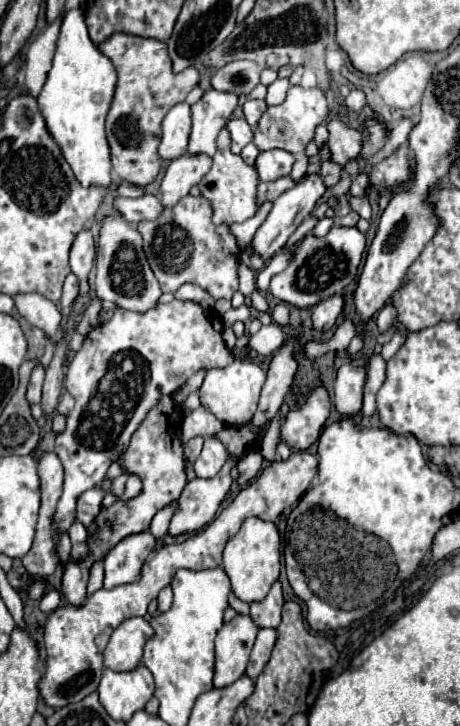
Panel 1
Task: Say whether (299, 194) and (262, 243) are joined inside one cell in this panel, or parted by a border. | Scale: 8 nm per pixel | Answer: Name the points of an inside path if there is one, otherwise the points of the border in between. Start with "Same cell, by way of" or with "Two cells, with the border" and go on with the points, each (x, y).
Same cell, by way of (270, 225)

